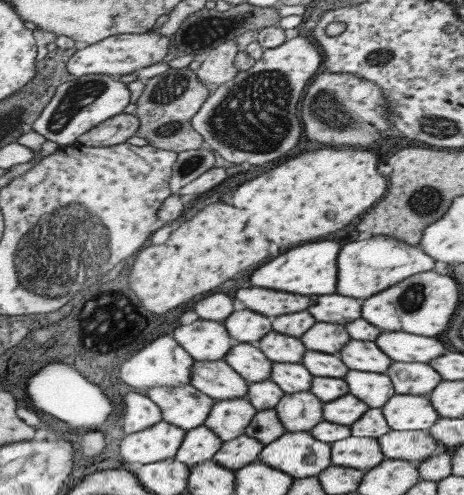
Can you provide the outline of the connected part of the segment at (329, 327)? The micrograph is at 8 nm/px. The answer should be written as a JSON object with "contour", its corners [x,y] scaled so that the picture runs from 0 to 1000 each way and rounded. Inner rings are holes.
{"contour":[[[679,651],[644,687],[653,691],[653,699],[662,707],[718,715],[718,711],[726,711],[735,699],[744,699],[752,691],[752,679],[748,679],[739,659]]]}

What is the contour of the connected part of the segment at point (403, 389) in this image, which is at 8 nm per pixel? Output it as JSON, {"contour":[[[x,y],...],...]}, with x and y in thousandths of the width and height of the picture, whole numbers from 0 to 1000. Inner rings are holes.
{"contour":[[[843,731],[830,756],[843,764],[851,796],[920,800],[950,772],[929,739],[903,731]]]}

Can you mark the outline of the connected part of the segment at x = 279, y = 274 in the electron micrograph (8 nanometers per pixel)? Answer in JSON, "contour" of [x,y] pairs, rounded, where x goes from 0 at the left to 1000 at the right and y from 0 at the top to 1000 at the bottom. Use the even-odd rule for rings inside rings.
{"contour":[[[666,489],[640,501],[619,505],[614,513],[588,521],[584,529],[558,537],[541,562],[541,578],[558,582],[584,582],[584,586],[606,586],[606,590],[627,590],[627,594],[649,594],[649,598],[670,598],[670,594],[718,594],[722,590],[722,566],[726,566],[726,537],[722,521],[731,509],[731,493],[722,489]]]}

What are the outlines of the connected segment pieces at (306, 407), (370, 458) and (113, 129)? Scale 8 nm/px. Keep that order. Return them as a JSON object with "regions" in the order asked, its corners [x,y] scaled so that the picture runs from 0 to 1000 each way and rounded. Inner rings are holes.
{"regions":[[[[666,792],[614,796],[588,826],[619,875],[662,873],[692,848],[692,812]]],[[[739,885],[711,897],[711,939],[795,949],[825,929],[817,897],[804,885]]],[[[261,228],[181,267],[166,277],[166,287],[200,297],[261,291],[293,271],[297,251],[297,238],[291,232]]]]}

